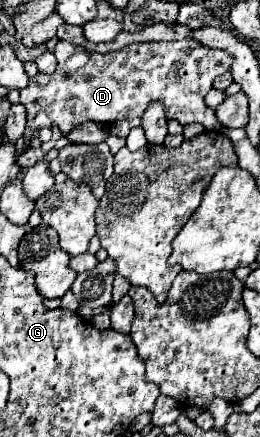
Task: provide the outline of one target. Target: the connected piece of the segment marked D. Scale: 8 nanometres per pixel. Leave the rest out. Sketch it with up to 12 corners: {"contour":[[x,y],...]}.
{"contour":[[195,40],[87,52],[59,42],[57,70],[21,90],[45,112],[141,118],[161,102],[181,126],[219,130],[205,104],[233,56]]}

